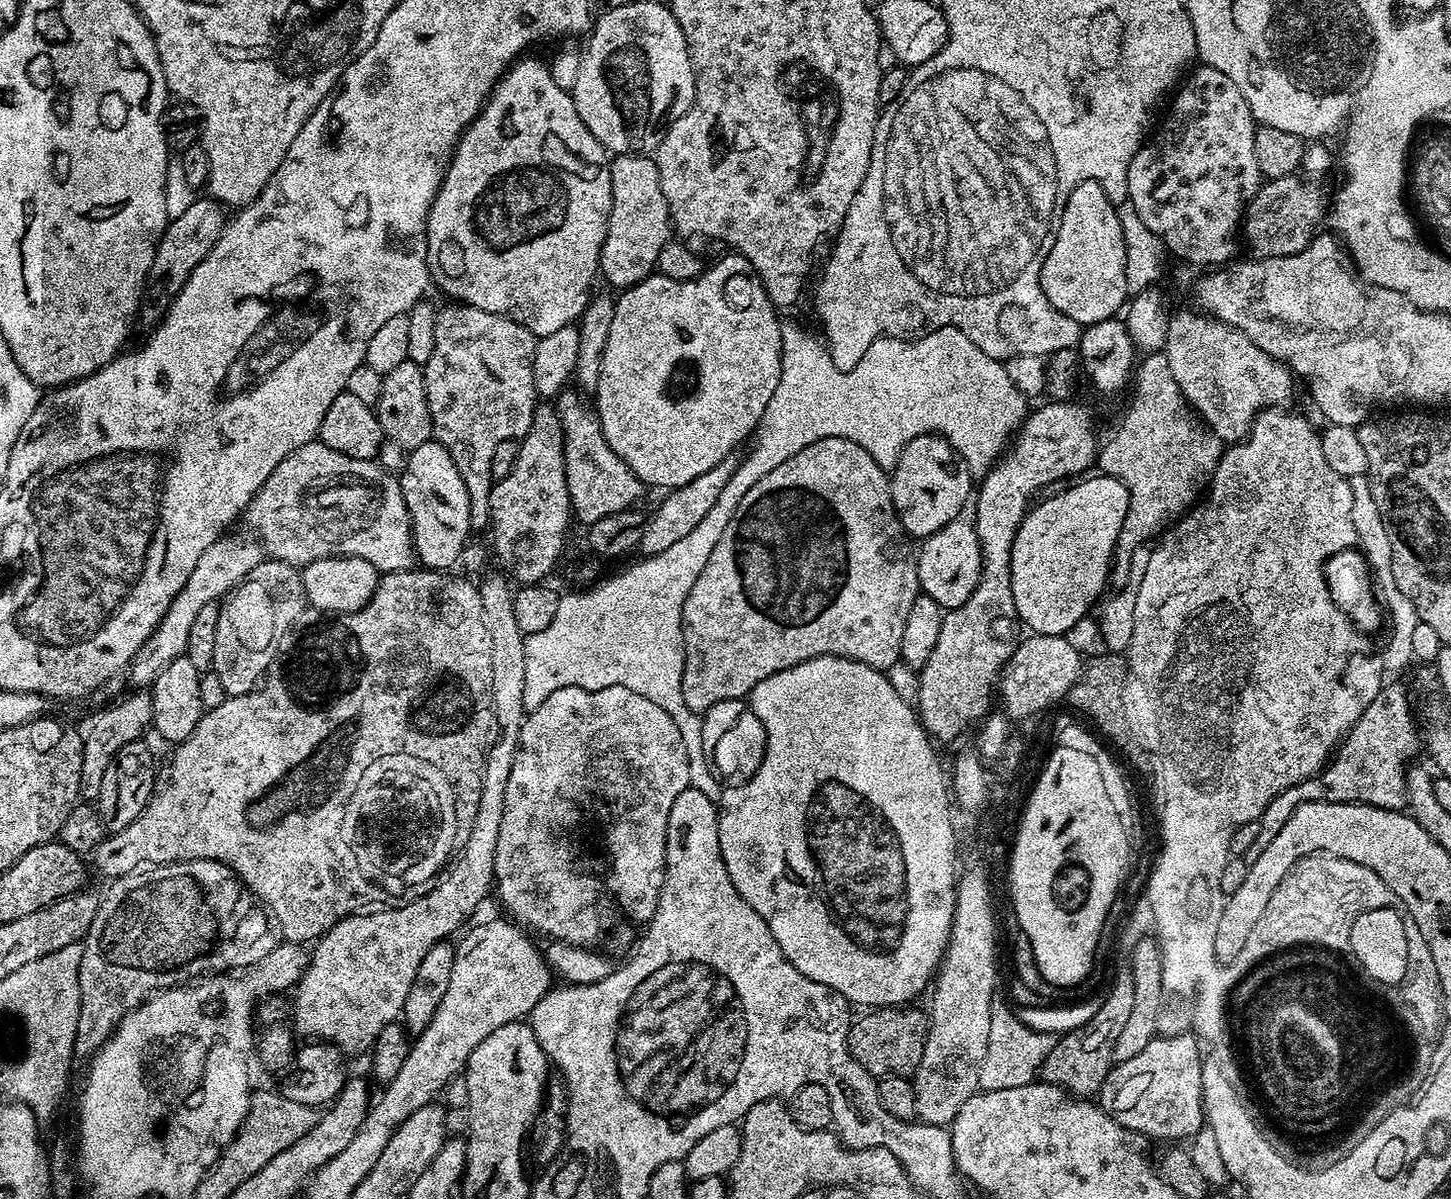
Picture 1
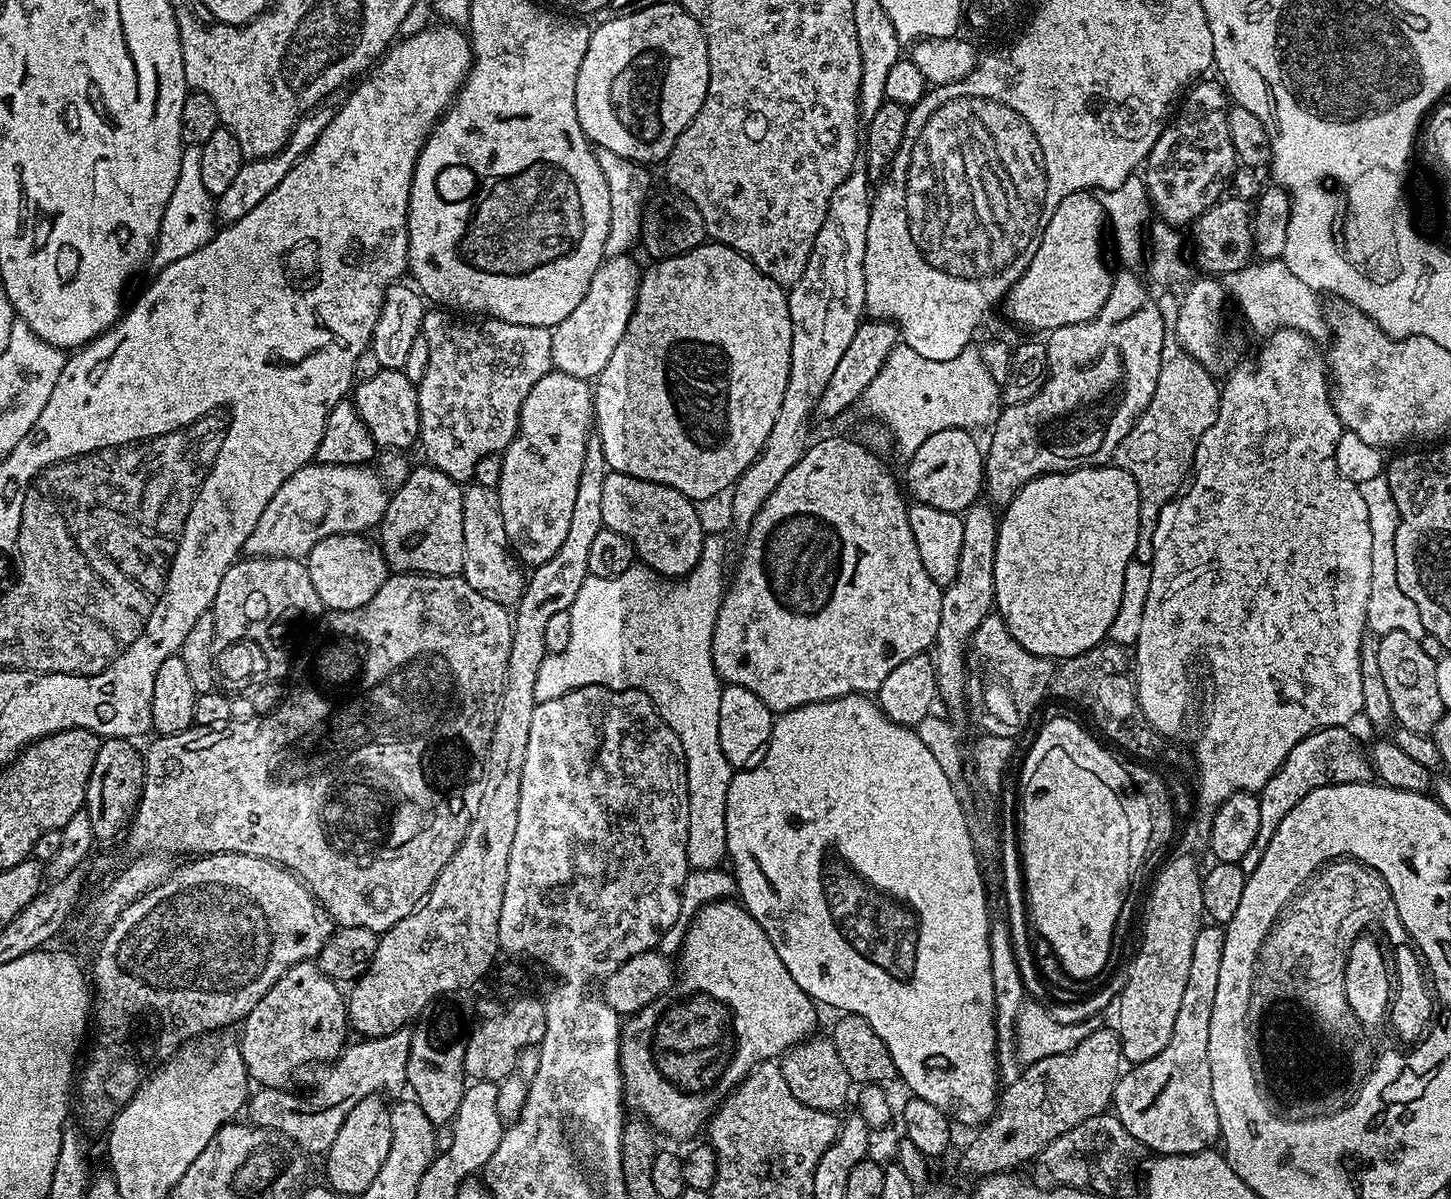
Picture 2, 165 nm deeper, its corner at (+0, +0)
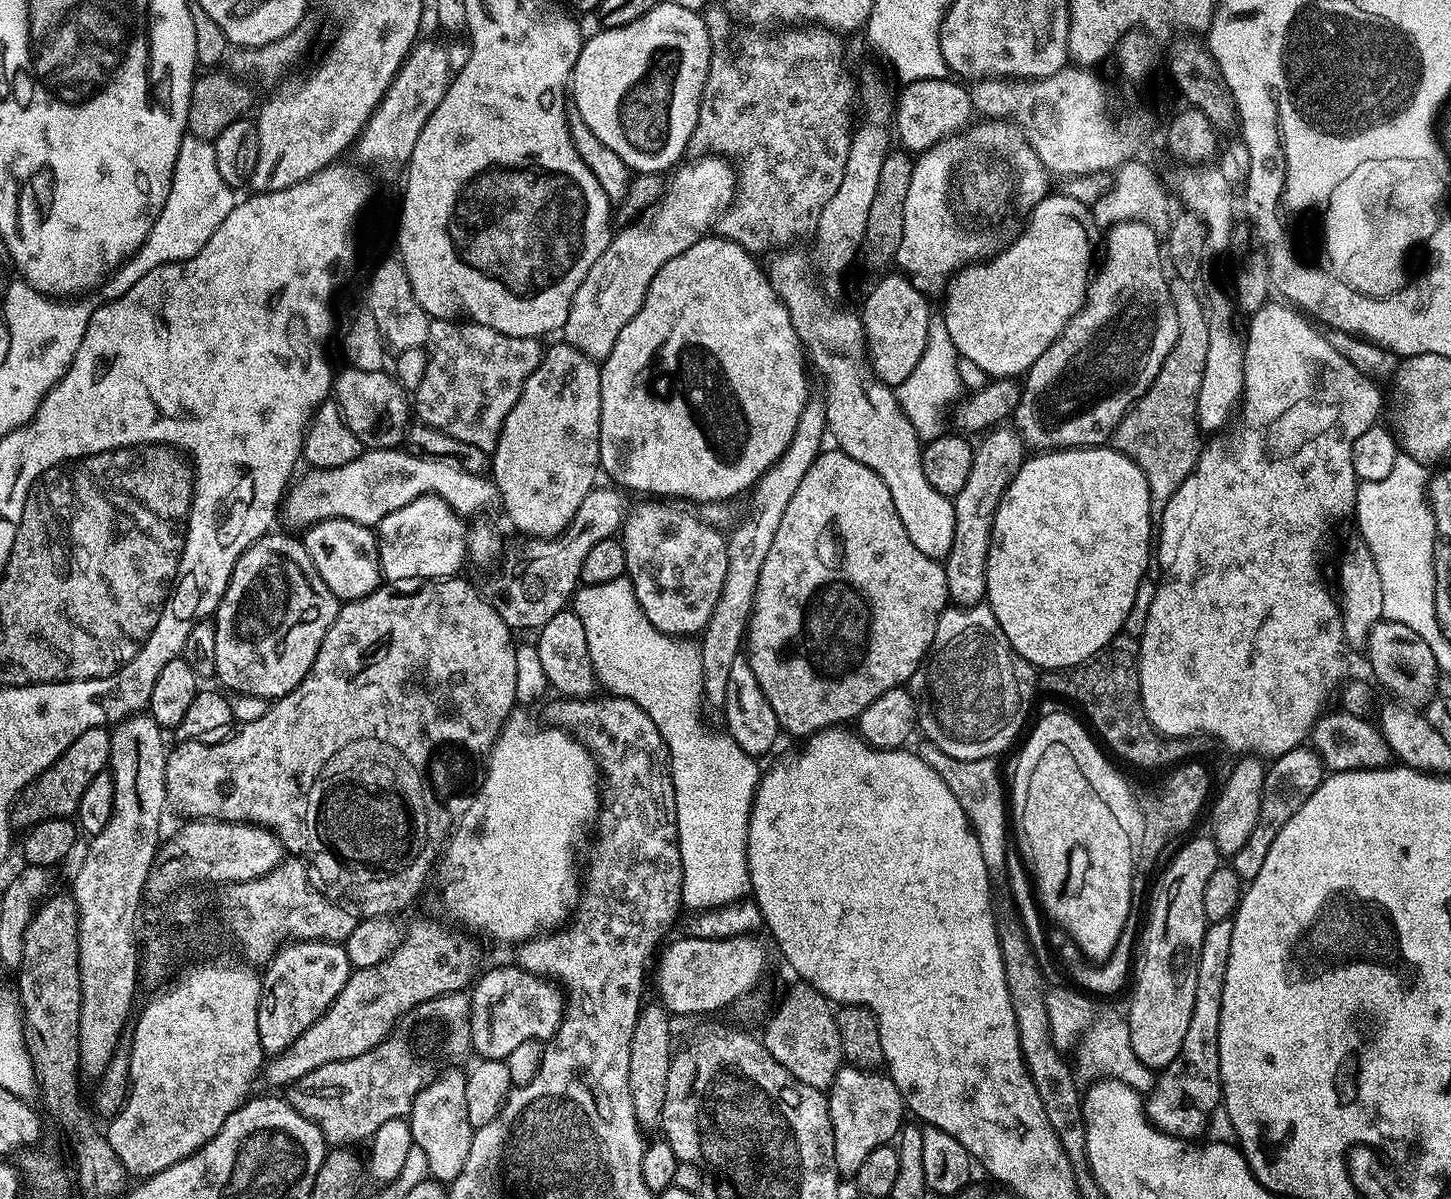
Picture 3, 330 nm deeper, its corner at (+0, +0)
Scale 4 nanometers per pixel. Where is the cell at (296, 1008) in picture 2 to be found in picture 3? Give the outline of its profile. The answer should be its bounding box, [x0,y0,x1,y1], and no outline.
[258,940,354,1053]

